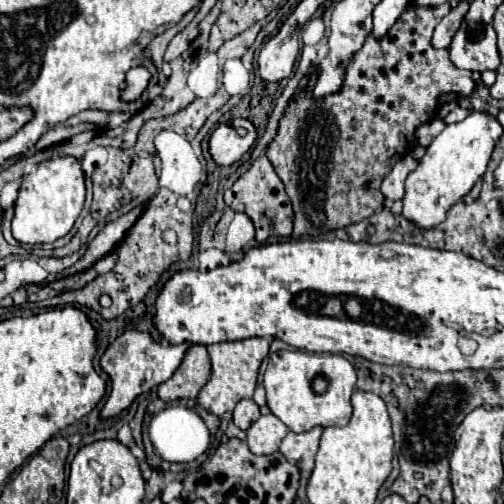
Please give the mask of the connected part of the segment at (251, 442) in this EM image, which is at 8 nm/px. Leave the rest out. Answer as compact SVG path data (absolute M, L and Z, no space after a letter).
M261 415L247 431L247 445L255 455L271 455L287 433L289 429L275 415Z

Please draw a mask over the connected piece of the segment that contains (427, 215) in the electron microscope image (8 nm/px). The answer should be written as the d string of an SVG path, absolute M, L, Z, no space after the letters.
M469 113L463 121L447 125L427 147L417 169L409 173L405 181L403 217L419 229L433 229L445 221L447 211L459 203L473 185L483 177L489 157L495 149L497 139L503 135L503 127L493 115Z

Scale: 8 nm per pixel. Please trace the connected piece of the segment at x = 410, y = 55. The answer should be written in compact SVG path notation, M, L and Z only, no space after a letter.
M447 3L439 5L439 7L409 7L405 9L395 27L391 27L391 31L383 37L383 39L371 39L371 35L367 37L367 43L355 53L355 59L351 61L351 67L347 67L347 79L343 83L343 91L339 91L339 95L329 95L327 99L311 99L309 95L309 89L303 89L301 95L289 103L287 111L283 113L281 121L279 121L279 131L275 135L275 139L269 143L269 149L267 149L267 157L275 169L275 173L279 175L279 179L283 181L285 185L285 191L291 199L291 205L293 205L293 213L295 213L295 219L293 219L293 233L291 237L293 239L299 239L303 235L311 235L311 237L319 237L331 229L341 229L341 227L347 227L351 223L359 223L367 217L371 217L375 213L375 209L381 209L383 207L383 195L379 191L379 185L383 181L383 177L391 171L391 167L409 151L409 145L415 145L415 129L425 123L425 121L431 121L435 117L435 103L439 99L439 95L443 93L457 93L457 95L471 95L473 91L473 79L471 79L471 71L465 71L465 69L459 69L455 67L451 61L449 61L449 53L447 49L433 49L431 47L431 35L433 35L433 29L437 27L437 23L451 11L451 7L447 7Z

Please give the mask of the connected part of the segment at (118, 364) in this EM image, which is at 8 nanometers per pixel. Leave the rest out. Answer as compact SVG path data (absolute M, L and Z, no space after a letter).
M131 329L131 331L125 331L123 335L119 335L109 345L105 355L101 357L101 369L111 379L111 393L109 393L105 407L101 409L101 417L119 415L123 409L127 409L133 403L133 399L137 395L147 393L153 387L167 381L179 369L185 353L189 351L191 345L193 343L173 345L173 343L167 343L167 341L155 341L151 337L151 333L143 333L143 331L137 331L137 329Z

